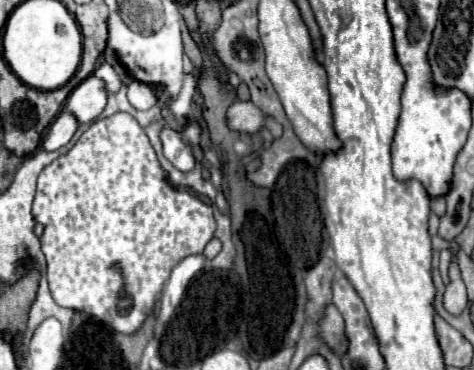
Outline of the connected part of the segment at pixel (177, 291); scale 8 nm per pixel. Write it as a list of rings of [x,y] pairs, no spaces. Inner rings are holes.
[[[192,255],[192,257],[182,259],[174,267],[174,271],[164,287],[162,303],[160,303],[160,311],[158,311],[158,321],[162,325],[166,325],[176,315],[176,309],[180,307],[182,297],[184,297],[190,281],[204,269],[204,265],[206,265],[204,255]]]

